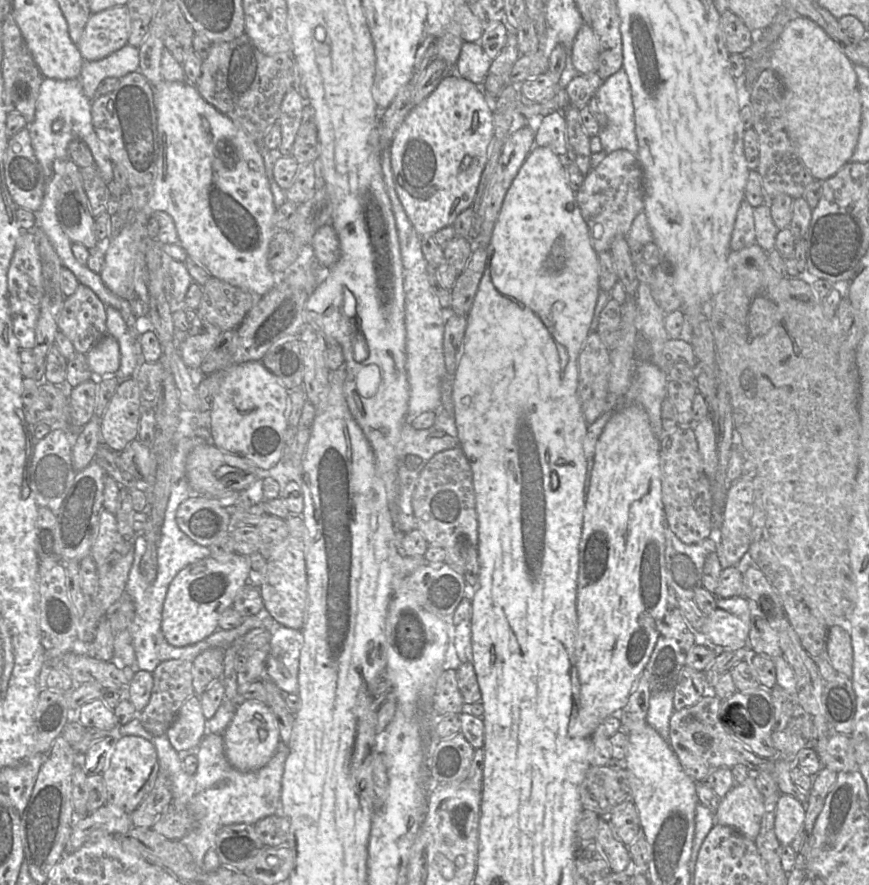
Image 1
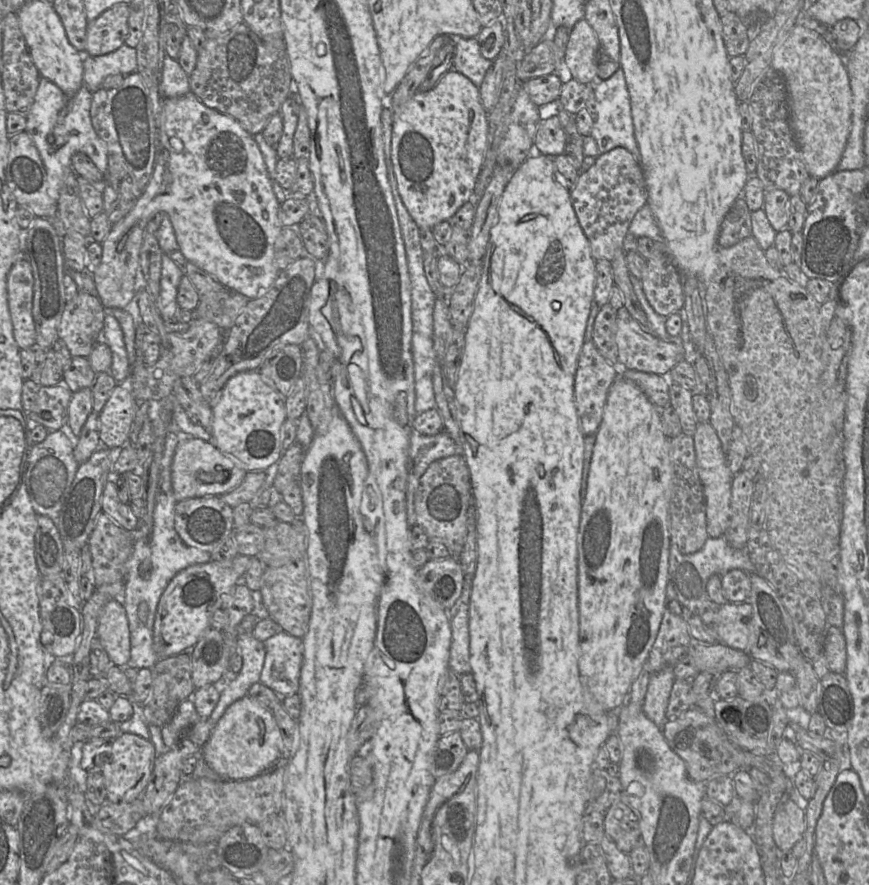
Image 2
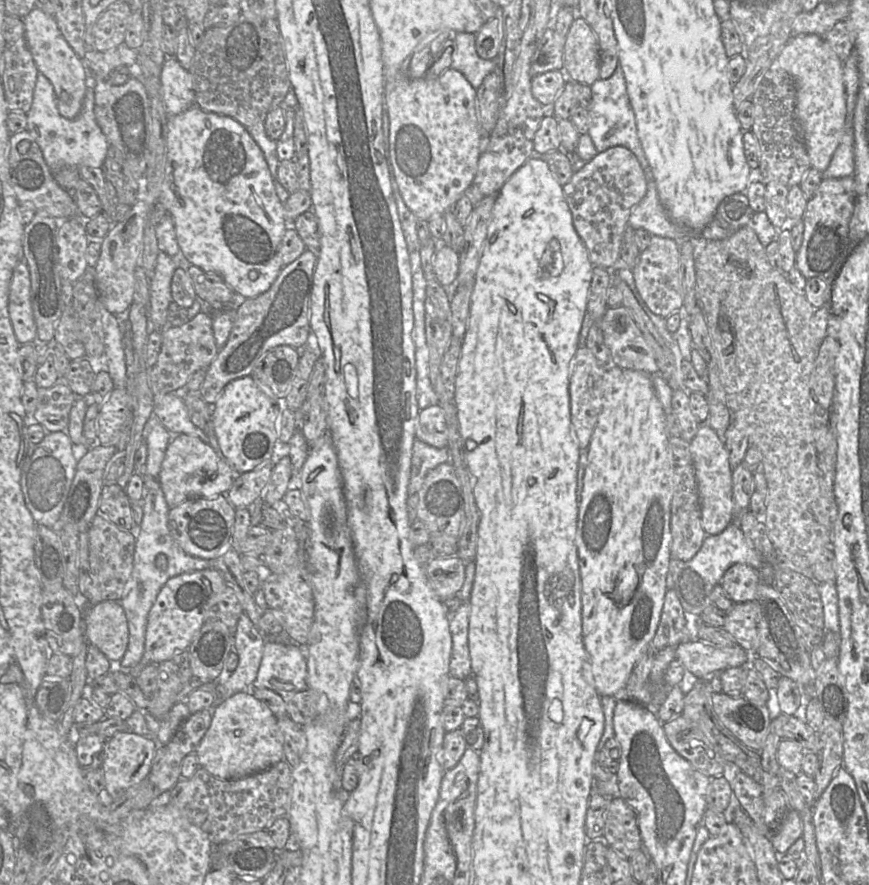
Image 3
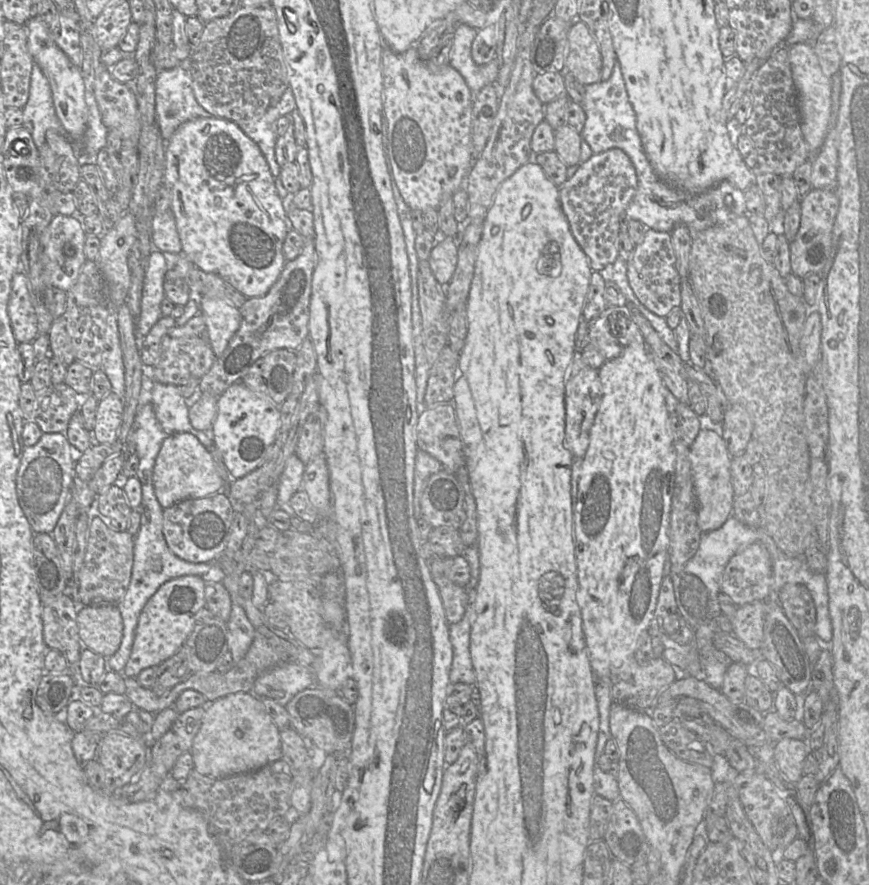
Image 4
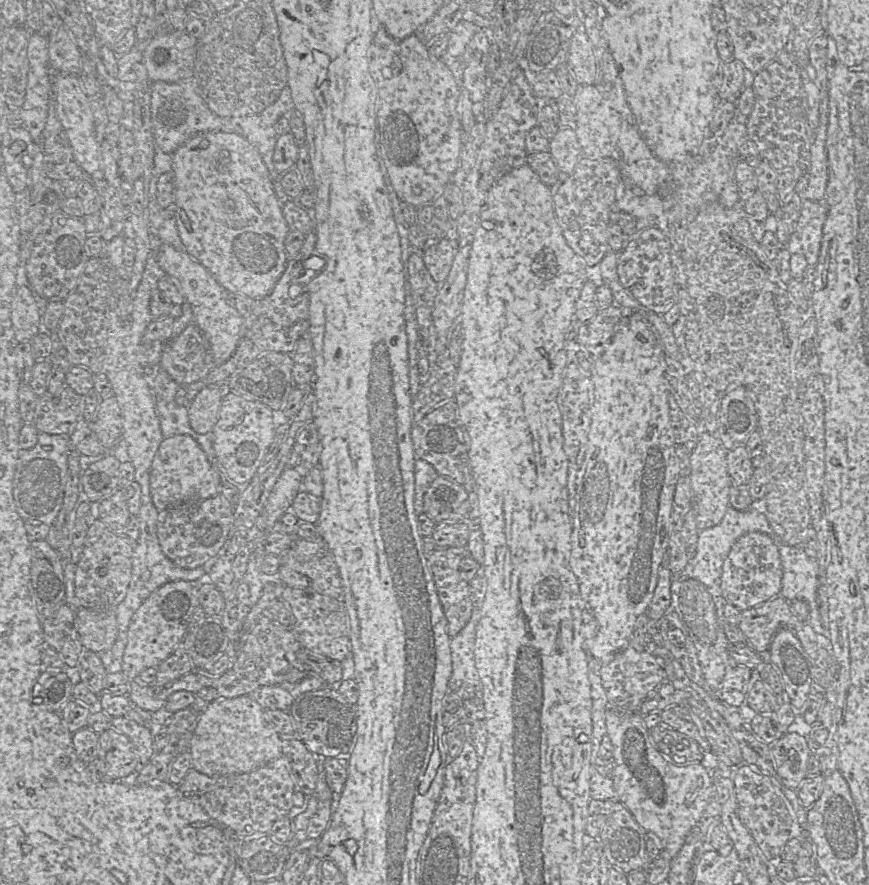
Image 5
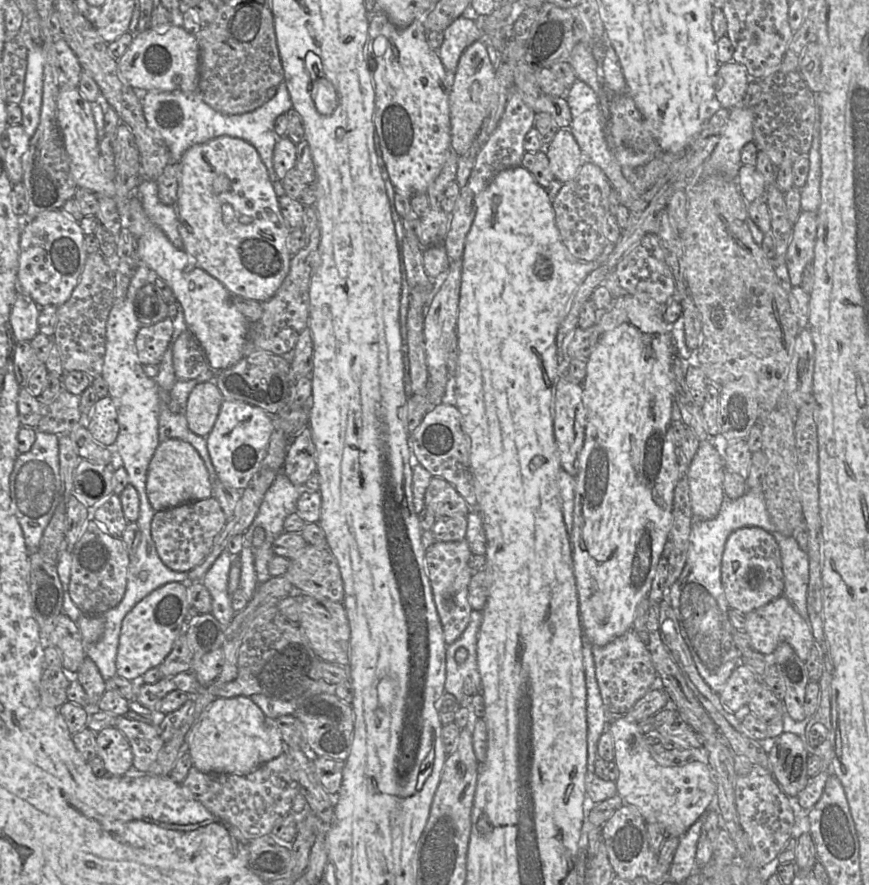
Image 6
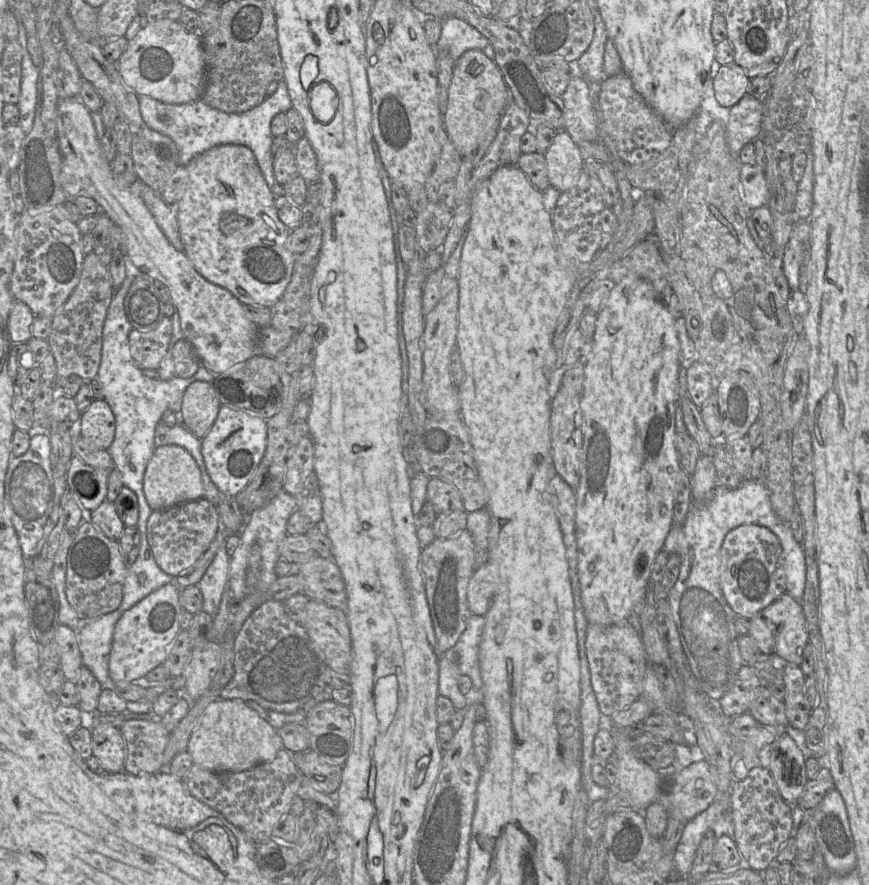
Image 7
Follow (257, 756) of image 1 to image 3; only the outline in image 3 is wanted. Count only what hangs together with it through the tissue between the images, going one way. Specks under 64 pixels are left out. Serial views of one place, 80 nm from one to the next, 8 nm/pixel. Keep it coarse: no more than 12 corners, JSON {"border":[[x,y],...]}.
{"border":[[238,692],[195,750],[222,780],[284,759],[269,708]]}

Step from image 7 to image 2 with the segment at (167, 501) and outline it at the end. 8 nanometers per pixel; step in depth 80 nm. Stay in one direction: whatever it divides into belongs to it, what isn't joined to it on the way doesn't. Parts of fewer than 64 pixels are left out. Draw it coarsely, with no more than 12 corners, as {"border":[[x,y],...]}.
{"border":[[180,441],[171,465],[177,502],[221,496],[246,471],[214,444]]}

